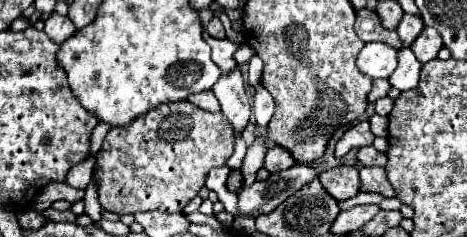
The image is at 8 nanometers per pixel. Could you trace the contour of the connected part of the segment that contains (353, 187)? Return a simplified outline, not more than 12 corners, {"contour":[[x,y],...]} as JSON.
{"contour":[[338,165],[320,175],[320,183],[338,201],[360,193],[354,165]]}

